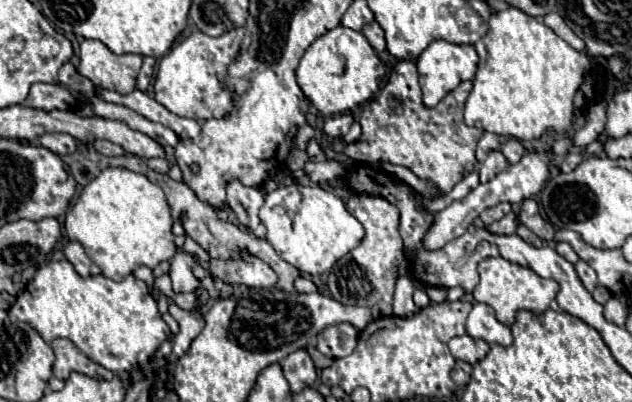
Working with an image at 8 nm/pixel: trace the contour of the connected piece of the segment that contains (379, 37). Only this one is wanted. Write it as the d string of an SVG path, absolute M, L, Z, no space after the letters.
M373 20L373 22L369 22L369 24L365 24L365 28L361 30L363 34L365 34L365 38L369 40L369 44L375 48L375 52L377 54L381 54L383 50L385 50L385 38L383 38L383 30L381 30L381 26Z

